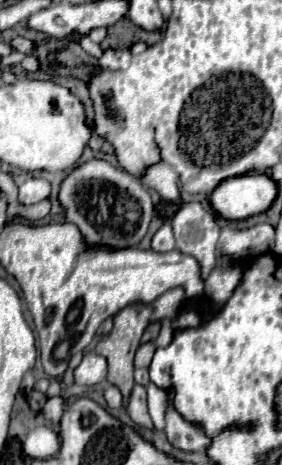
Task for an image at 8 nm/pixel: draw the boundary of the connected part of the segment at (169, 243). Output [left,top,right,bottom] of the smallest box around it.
[150,220,174,252]

